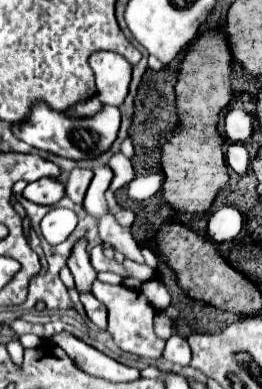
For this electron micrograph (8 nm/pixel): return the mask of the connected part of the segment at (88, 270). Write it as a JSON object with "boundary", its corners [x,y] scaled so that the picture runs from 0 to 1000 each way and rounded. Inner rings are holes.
{"boundary":[[[305,612],[290,622],[290,632],[275,638],[267,663],[260,663],[260,689],[267,689],[267,699],[290,720],[290,746],[298,751],[344,751],[344,735],[366,720],[366,694],[344,679],[328,627],[336,627],[336,617]]]}

